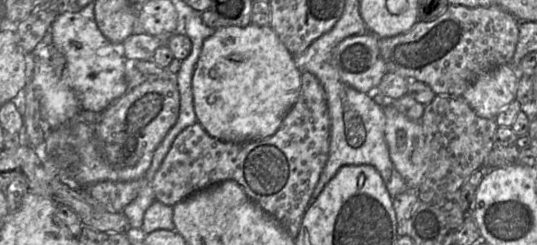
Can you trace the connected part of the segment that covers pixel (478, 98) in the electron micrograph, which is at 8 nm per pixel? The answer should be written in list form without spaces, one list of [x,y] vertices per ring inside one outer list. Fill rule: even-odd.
[[[501,65],[481,74],[462,97],[478,116],[495,119],[516,99],[519,78],[515,67]]]

